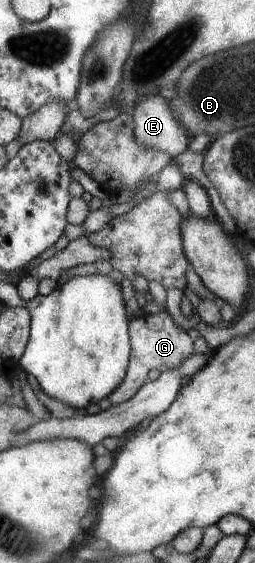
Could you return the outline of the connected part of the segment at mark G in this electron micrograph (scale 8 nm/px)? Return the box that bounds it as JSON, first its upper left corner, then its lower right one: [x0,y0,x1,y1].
[108,310,194,405]

